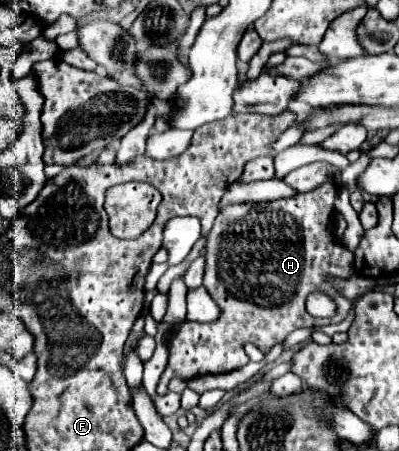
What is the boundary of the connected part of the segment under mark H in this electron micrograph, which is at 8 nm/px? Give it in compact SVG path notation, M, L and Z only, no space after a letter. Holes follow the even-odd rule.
M323 182L321 186L317 186L315 190L311 192L305 192L305 194L299 194L299 196L291 196L291 198L283 198L283 200L273 200L273 202L261 202L261 204L235 204L235 206L229 206L229 208L223 208L213 224L213 230L211 230L211 242L209 242L209 254L207 254L207 272L205 272L205 288L209 290L211 294L211 282L219 282L213 290L213 300L223 308L223 314L219 320L211 322L211 324L199 324L199 322L189 322L185 320L179 330L171 336L169 340L169 360L167 360L167 366L163 370L163 376L157 384L157 394L167 394L167 384L171 378L179 376L179 378L195 378L195 376L203 376L203 374L225 374L225 372L231 372L231 370L237 370L239 366L245 366L247 364L247 354L243 352L243 342L253 342L257 344L263 352L267 352L271 346L275 346L277 342L283 342L287 334L291 334L293 330L297 328L309 328L309 326L325 326L325 324L335 324L335 322L341 322L347 312L351 310L351 304L349 300L345 300L329 282L325 282L325 272L329 274L335 274L335 276L349 276L351 270L353 270L353 252L349 252L343 244L339 244L331 232L327 230L327 224L331 222L331 216L335 212L335 198L337 198L337 186L333 182ZM311 292L325 292L327 296L331 296L337 304L337 312L333 318L313 318L307 314L305 310L305 300Z

